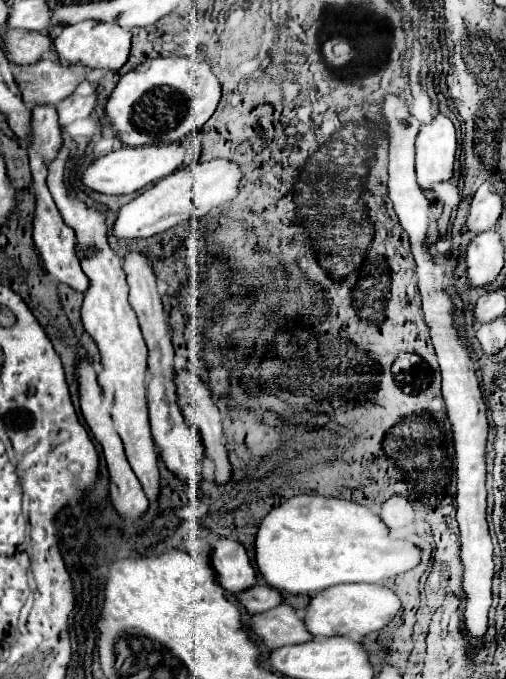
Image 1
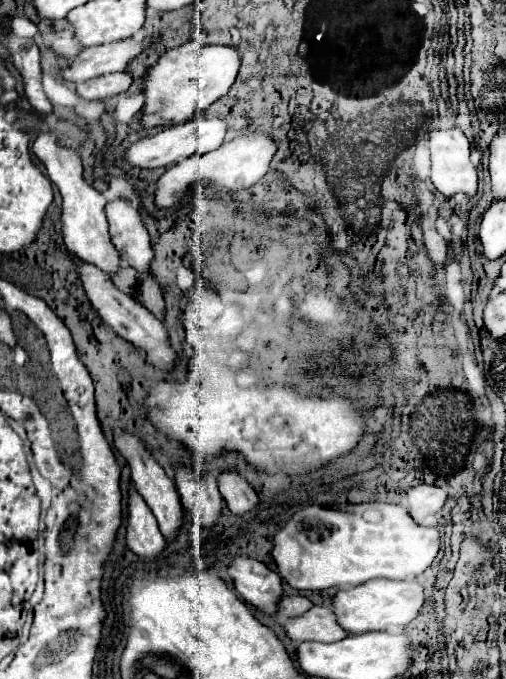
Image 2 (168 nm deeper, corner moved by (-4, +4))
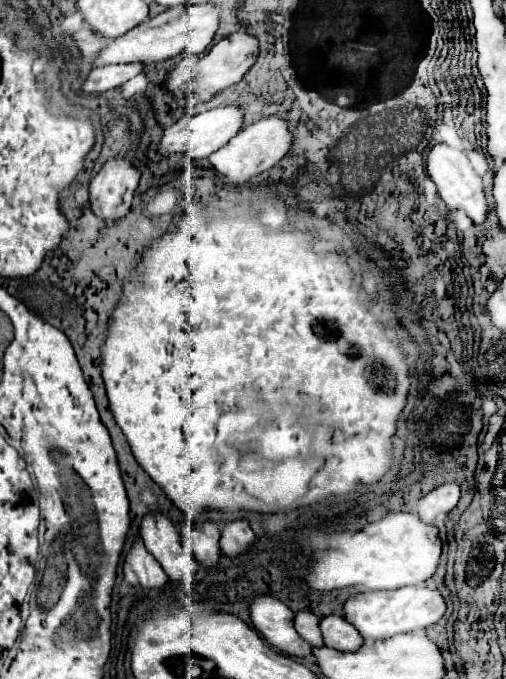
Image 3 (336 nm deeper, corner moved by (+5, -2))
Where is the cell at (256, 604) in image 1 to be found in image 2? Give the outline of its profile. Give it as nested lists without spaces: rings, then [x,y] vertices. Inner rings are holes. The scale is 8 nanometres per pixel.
[[[283,596],[281,604],[279,604],[279,614],[281,614],[281,618],[295,618],[295,616],[305,614],[311,606],[313,606],[313,602],[309,598],[303,598],[303,596]]]

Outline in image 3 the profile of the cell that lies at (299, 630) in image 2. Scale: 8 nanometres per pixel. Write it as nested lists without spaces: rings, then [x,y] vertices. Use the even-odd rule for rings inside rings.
[[[326,616],[320,620],[320,630],[324,638],[324,646],[352,652],[362,646],[362,636],[356,632],[354,626],[350,626],[342,616]]]

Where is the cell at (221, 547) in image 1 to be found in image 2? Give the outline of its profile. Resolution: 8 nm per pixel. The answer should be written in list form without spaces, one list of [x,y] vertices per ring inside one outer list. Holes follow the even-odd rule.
[[[239,556],[229,568],[229,576],[233,578],[235,590],[247,604],[253,604],[267,616],[277,614],[277,606],[283,596],[279,574],[257,560]]]

